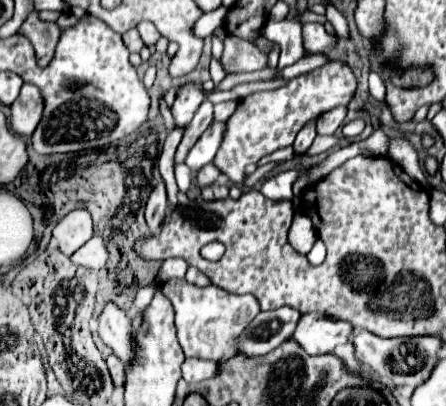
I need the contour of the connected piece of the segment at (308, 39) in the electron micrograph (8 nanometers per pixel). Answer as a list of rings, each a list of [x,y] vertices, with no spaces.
[[[309,22],[303,24],[303,46],[313,54],[327,54],[337,46],[337,36],[327,34],[323,24]]]

